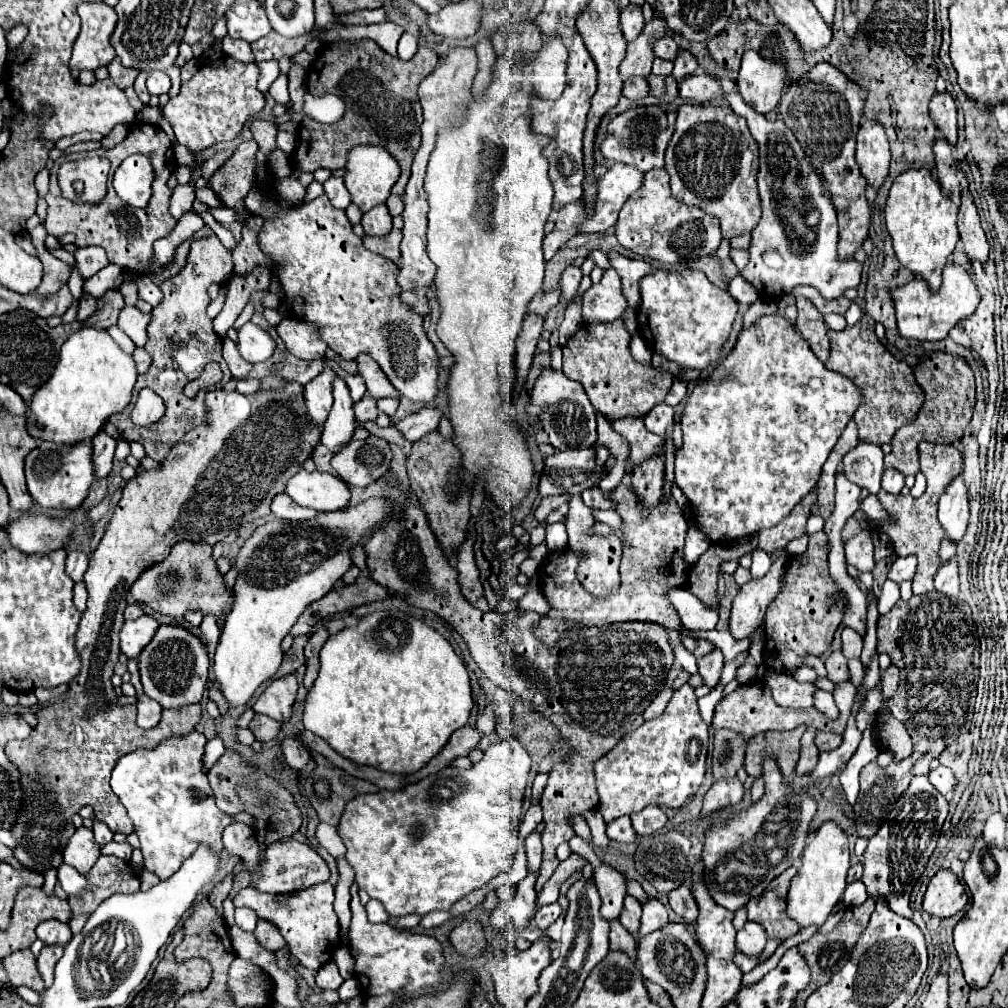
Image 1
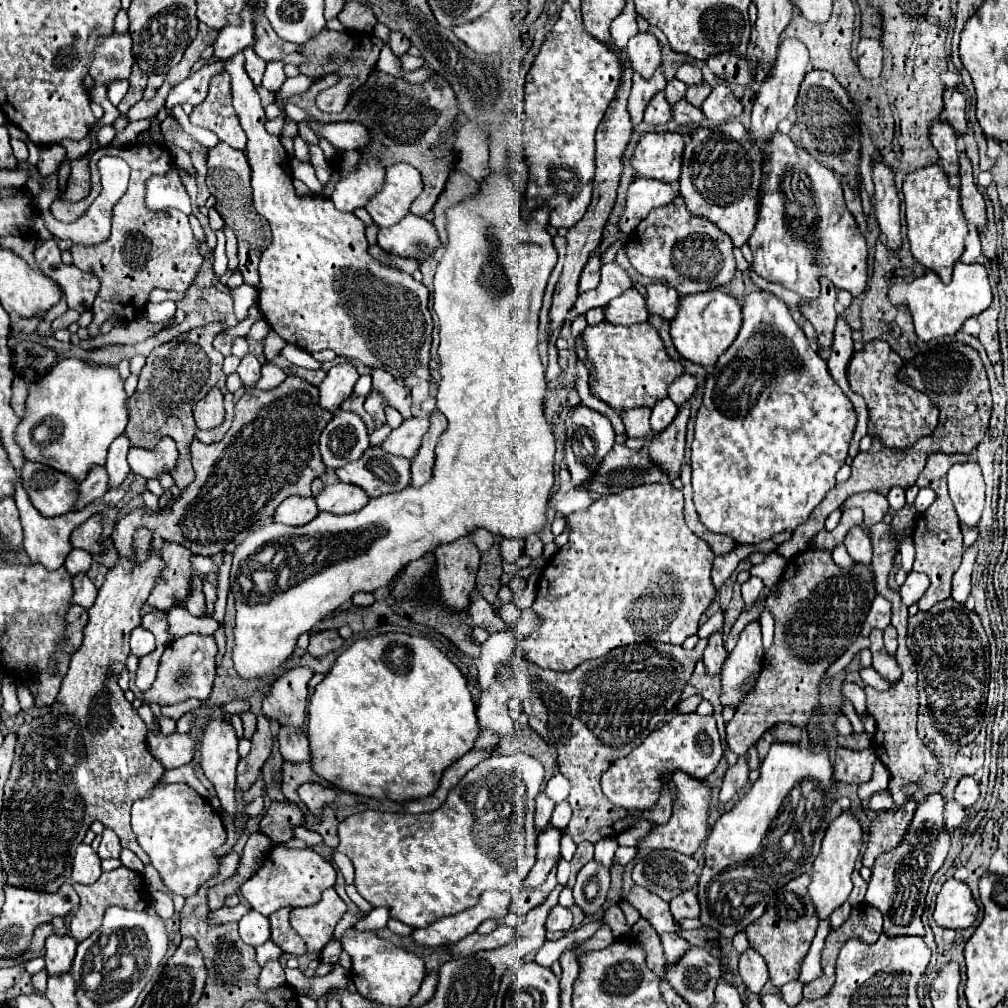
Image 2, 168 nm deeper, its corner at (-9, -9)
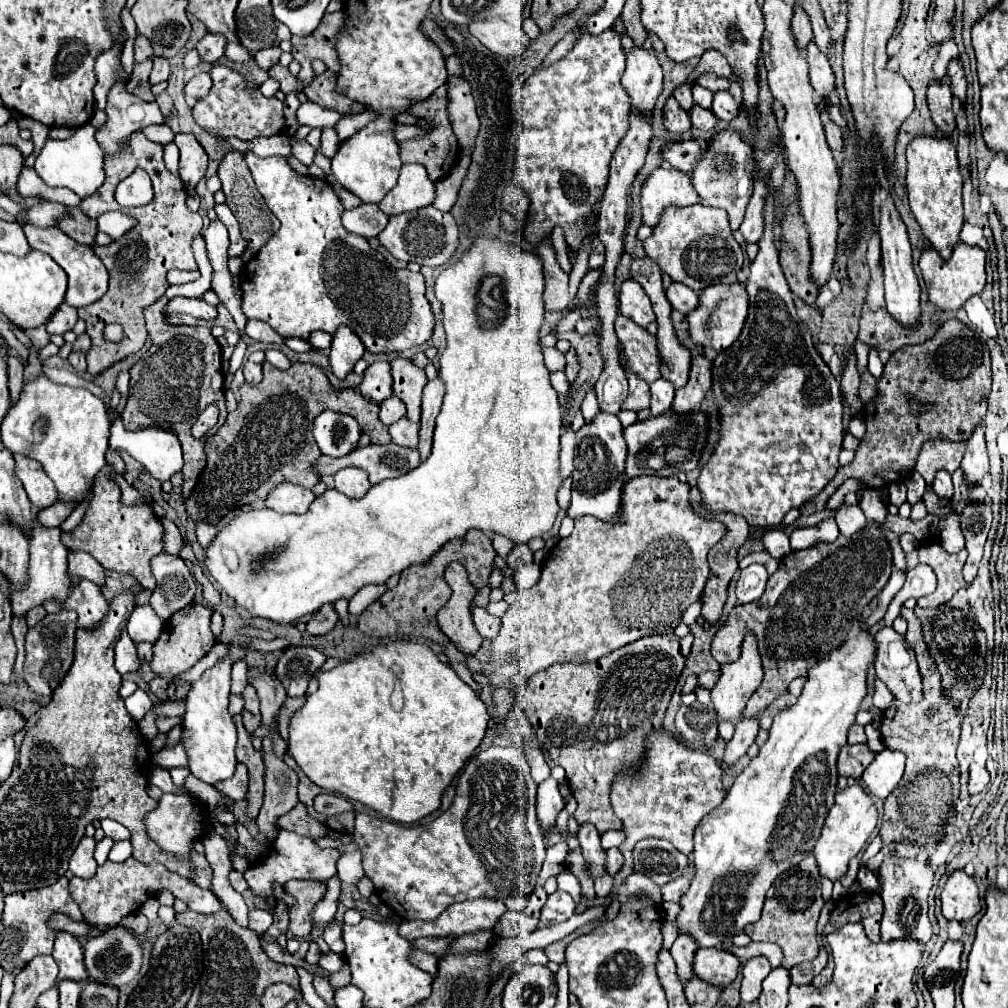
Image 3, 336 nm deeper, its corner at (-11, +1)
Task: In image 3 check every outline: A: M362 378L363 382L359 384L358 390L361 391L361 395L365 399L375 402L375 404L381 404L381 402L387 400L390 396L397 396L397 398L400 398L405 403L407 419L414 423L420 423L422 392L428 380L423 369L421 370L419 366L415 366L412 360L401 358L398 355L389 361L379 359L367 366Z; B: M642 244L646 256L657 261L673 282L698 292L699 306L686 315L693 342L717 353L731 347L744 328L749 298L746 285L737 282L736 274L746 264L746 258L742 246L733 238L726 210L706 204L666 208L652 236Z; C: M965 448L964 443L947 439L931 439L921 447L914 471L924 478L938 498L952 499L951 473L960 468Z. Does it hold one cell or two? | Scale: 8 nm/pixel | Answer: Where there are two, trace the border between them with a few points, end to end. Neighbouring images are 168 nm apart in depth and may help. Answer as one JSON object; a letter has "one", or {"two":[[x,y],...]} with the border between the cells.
{"A":{"two":[[389,360],[389,369],[392,377],[391,387],[394,395]]},"B":{"two":[[736,281],[729,284],[714,283],[698,292]]},"C":{"two":[[950,473],[946,469],[940,469],[929,484]]}}

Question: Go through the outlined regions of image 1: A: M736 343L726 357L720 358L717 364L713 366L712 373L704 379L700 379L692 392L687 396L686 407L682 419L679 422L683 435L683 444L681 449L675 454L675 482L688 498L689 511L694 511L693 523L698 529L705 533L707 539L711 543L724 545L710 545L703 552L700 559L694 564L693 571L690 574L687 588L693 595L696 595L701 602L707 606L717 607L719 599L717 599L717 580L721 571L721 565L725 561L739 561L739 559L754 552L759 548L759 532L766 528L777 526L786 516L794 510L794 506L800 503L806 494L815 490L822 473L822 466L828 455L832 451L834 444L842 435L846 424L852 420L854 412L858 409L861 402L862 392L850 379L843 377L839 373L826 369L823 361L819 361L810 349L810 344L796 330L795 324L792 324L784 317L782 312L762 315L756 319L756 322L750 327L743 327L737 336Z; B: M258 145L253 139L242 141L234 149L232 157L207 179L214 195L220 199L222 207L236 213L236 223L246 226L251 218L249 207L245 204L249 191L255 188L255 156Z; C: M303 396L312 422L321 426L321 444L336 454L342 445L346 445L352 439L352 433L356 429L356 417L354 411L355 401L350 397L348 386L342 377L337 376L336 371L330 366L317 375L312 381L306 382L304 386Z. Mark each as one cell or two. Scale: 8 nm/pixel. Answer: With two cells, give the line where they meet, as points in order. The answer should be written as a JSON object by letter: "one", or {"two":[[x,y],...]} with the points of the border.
{"A":{"two":[[758,534],[754,533],[722,543]]},"B":"one","C":{"two":[[337,376],[332,382],[332,404],[322,426]]}}

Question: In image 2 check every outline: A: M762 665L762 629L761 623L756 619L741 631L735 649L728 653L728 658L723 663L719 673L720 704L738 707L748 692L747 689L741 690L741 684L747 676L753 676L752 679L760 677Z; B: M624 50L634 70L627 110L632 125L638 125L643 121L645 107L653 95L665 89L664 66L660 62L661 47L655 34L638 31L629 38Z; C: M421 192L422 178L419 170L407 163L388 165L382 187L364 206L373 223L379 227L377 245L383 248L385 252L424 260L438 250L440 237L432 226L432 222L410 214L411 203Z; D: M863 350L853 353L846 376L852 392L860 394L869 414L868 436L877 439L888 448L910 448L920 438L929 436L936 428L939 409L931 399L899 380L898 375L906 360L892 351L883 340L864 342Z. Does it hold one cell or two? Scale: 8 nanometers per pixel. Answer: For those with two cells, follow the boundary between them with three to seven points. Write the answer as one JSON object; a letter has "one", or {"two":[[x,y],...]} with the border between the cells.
{"A":"one","B":{"two":[[660,62],[648,78],[644,78],[637,71],[634,72]]},"C":{"two":[[409,214],[407,213],[391,225],[379,227]]},"D":"one"}

